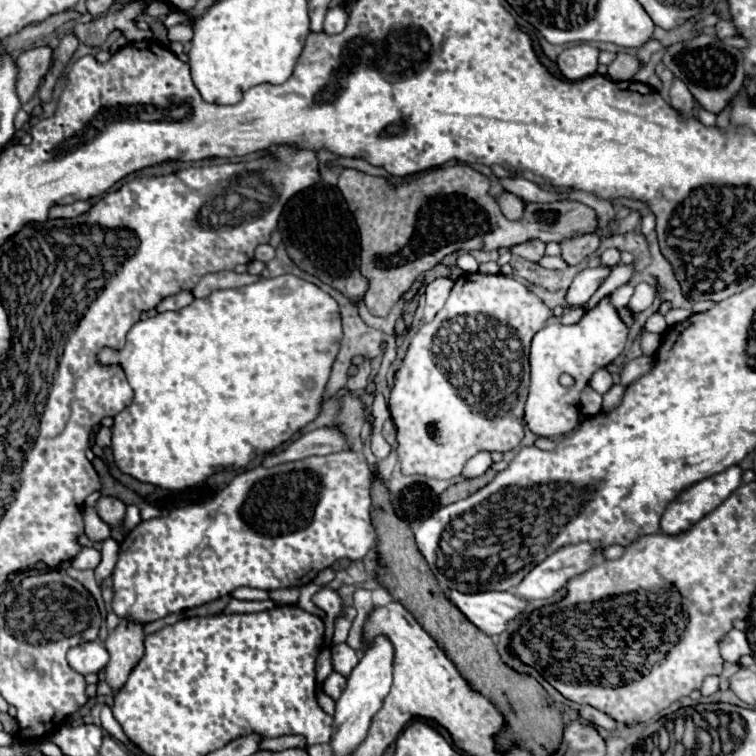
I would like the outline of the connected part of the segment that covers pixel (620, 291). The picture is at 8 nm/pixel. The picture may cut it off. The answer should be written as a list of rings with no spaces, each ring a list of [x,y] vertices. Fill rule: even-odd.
[[[624,284],[624,286],[616,288],[616,290],[612,292],[612,296],[610,296],[610,302],[612,302],[612,306],[614,306],[616,310],[624,308],[624,306],[628,304],[628,300],[630,300],[632,292],[634,292],[634,288],[632,288],[632,286],[628,286],[628,284]]]

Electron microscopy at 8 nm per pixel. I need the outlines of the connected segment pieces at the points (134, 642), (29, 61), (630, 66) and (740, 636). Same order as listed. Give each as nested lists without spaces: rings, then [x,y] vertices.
[[[120,620],[120,624],[114,628],[112,634],[108,634],[104,642],[110,662],[104,672],[104,680],[108,686],[116,692],[126,684],[126,678],[130,676],[130,670],[140,662],[144,654],[144,632],[140,624],[134,624],[130,620]]]
[[[48,46],[26,50],[16,58],[16,66],[18,66],[16,94],[22,104],[26,104],[34,96],[50,64],[52,64],[52,50]]]
[[[620,52],[616,60],[608,66],[608,76],[612,80],[630,80],[640,70],[640,60],[636,56],[630,56],[626,52]]]
[[[730,630],[722,642],[720,642],[720,654],[726,662],[738,662],[740,656],[744,654],[752,654],[750,650],[750,644],[746,640],[746,634],[742,630]]]

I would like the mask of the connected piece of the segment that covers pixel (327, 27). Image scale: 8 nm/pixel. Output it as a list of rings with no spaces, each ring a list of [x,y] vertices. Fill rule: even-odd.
[[[334,6],[326,12],[326,18],[324,18],[324,32],[326,34],[338,34],[344,30],[346,26],[346,20],[348,20],[348,14],[346,14],[346,8],[342,6]]]

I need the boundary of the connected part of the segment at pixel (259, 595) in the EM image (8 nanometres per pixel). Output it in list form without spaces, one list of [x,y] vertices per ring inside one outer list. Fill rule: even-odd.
[[[238,588],[232,592],[234,598],[238,600],[266,600],[268,598],[268,592],[266,590],[256,590],[256,588]]]

